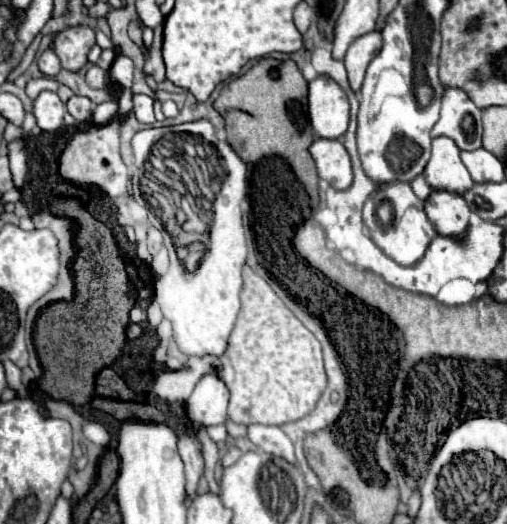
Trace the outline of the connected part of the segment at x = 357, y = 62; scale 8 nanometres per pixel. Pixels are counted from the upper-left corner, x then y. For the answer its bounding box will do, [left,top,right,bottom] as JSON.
[343,32,381,92]

